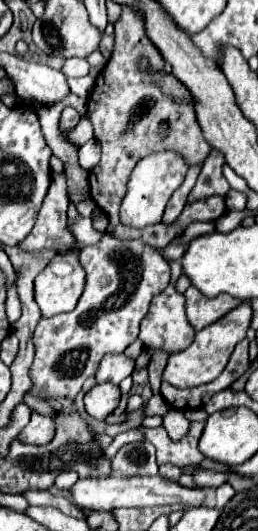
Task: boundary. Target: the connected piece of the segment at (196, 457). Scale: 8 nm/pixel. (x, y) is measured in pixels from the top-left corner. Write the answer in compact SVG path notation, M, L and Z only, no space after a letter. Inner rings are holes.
M192 423L188 435L174 443L164 427L156 427L156 429L144 429L140 427L146 435L146 441L150 441L156 451L158 451L158 463L172 463L176 467L186 467L186 465L198 465L204 455L198 451L198 439L202 435L204 423Z

